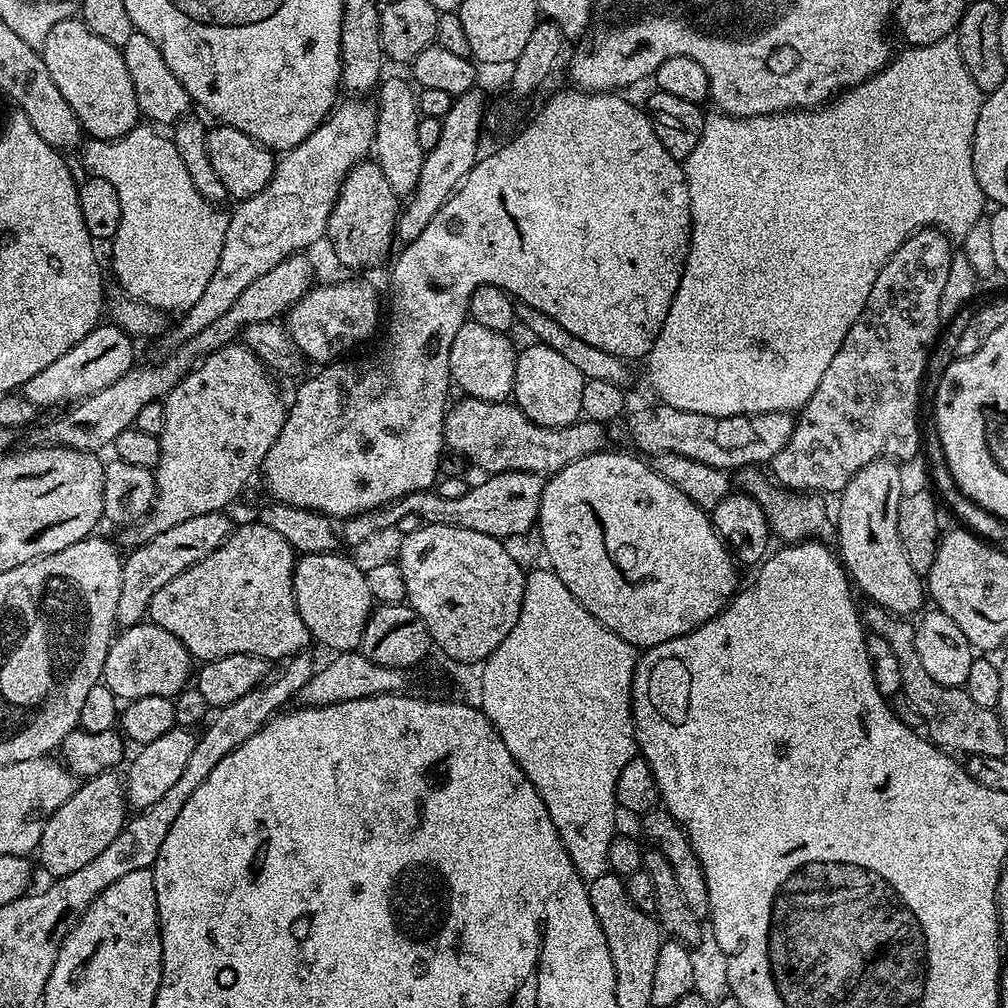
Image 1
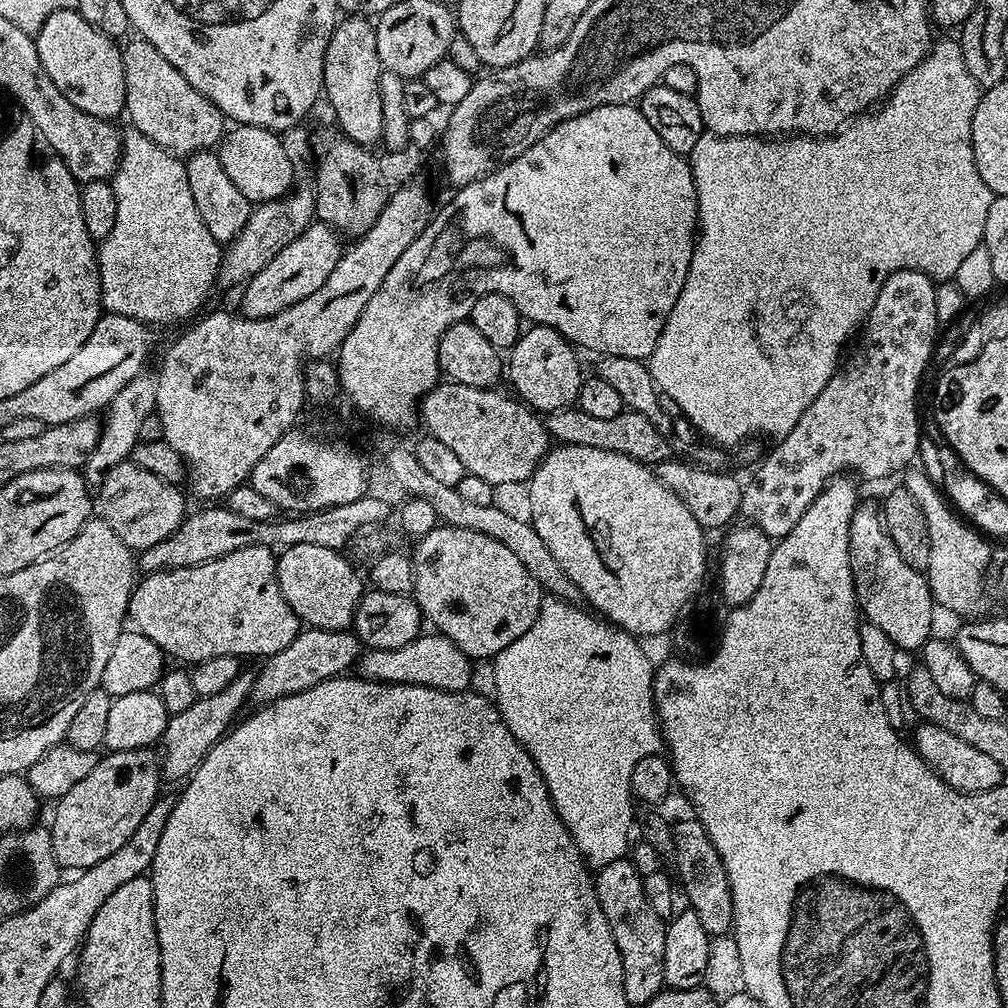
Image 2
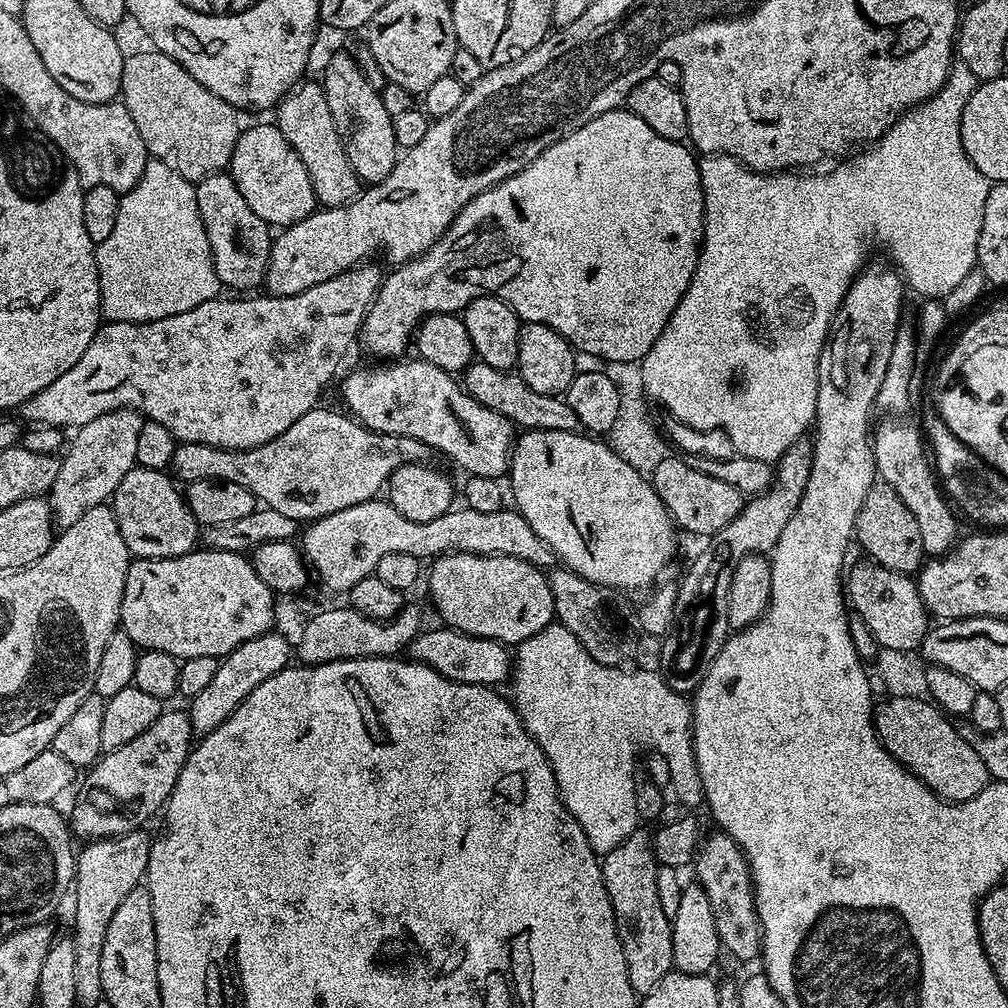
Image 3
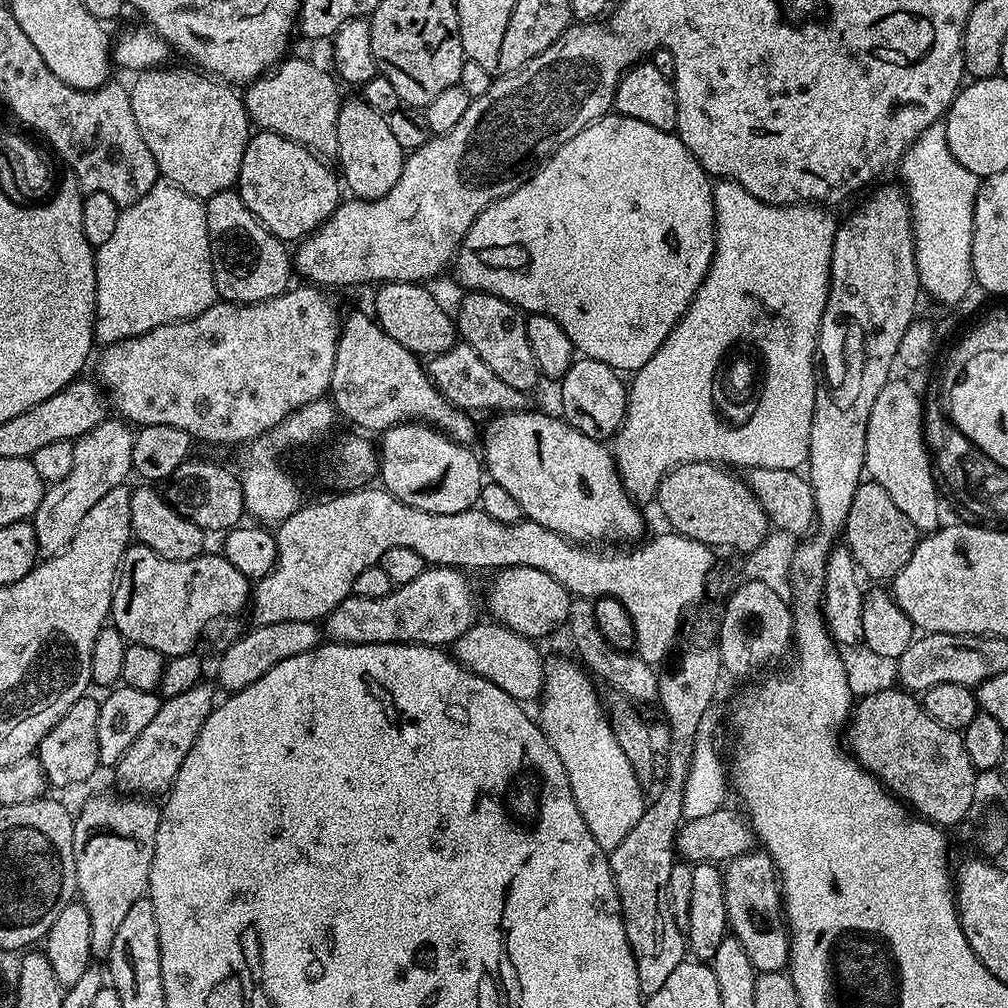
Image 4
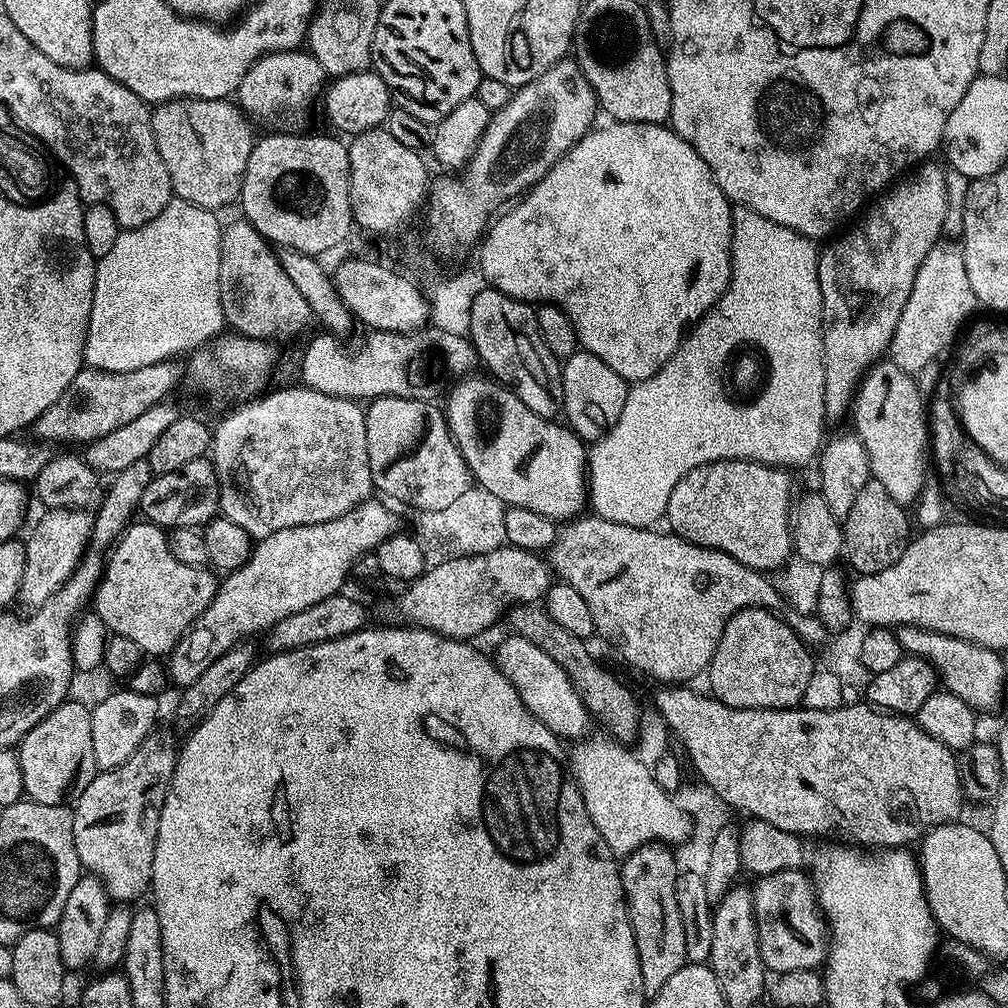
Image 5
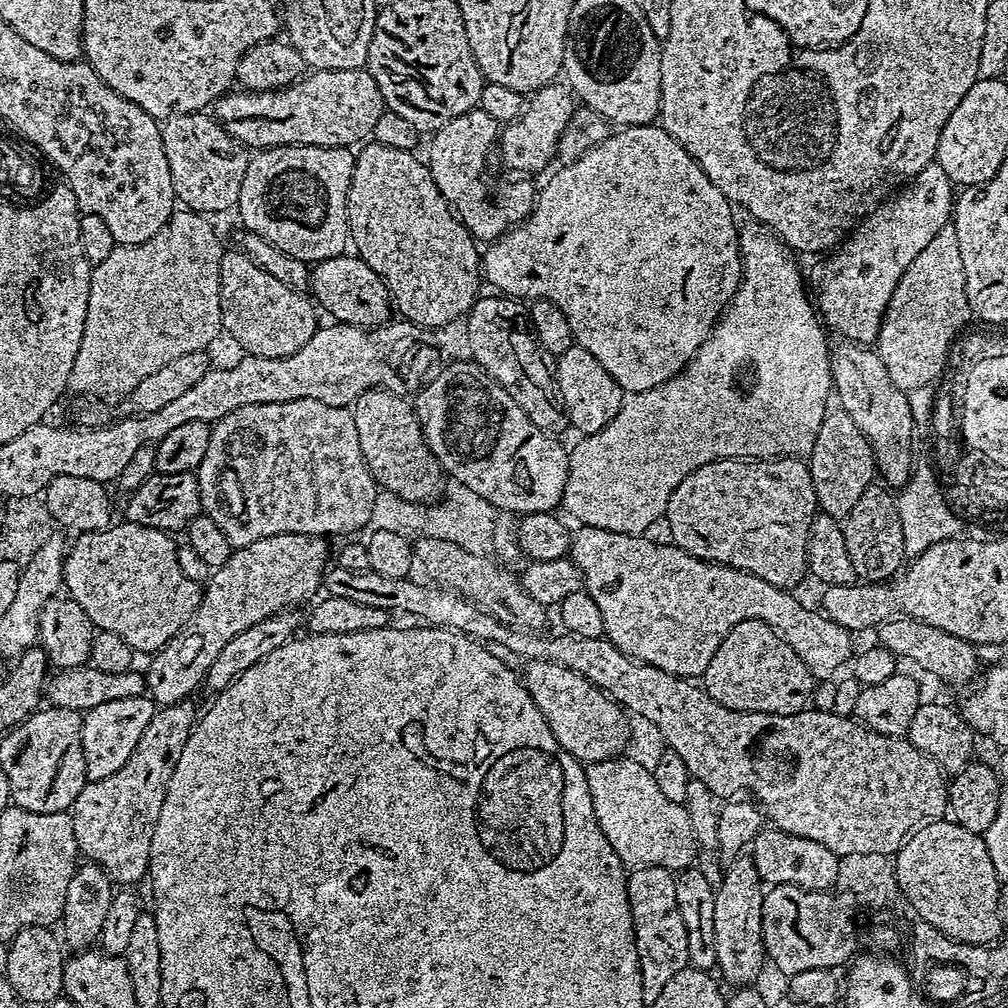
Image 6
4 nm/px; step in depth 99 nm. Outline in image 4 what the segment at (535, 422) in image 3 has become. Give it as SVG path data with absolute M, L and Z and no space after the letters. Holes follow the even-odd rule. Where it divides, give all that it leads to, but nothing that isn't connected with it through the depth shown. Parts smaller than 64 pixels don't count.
M458 342L450 350L431 357L427 361L426 369L433 386L448 399L454 407L469 414L484 411L487 414L499 414L501 412L523 412L529 407L529 393L522 390L514 390L478 358L478 354L471 346Z

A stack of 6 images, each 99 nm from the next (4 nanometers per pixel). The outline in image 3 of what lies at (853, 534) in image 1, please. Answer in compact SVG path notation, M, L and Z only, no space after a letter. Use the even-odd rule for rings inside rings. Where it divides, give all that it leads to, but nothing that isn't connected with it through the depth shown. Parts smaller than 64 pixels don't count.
M863 563L851 565L846 576L846 600L851 611L870 626L880 648L917 651L930 629L930 614L920 597L919 583L911 575L886 570L881 564Z

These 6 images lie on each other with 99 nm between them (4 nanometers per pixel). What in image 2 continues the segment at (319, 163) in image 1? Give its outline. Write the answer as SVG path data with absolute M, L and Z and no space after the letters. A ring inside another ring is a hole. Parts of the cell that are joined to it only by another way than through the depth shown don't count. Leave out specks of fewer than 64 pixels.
M293 187L288 195L281 196L278 200L268 200L264 204L258 204L253 207L250 218L246 226L236 233L236 237L223 249L220 257L219 283L237 284L243 286L282 246L290 246L298 234L307 230L309 224L313 223L316 214L316 193L311 187L299 188ZM141 374L126 382L121 388L111 393L112 401L108 404L108 417L103 417L98 446L89 454L88 461L84 463L82 475L89 485L99 485L105 474L114 466L131 457L134 446L140 443L139 428L142 421L153 416L158 398L158 386L155 375Z

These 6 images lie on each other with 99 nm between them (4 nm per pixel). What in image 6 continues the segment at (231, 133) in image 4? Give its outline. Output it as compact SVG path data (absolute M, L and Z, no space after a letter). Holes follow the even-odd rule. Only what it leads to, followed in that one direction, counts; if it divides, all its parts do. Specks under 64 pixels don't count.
M201 110L170 116L163 121L160 133L166 162L170 162L170 182L174 182L176 199L185 209L213 214L231 208L233 211L239 205L250 152L224 129L215 115Z

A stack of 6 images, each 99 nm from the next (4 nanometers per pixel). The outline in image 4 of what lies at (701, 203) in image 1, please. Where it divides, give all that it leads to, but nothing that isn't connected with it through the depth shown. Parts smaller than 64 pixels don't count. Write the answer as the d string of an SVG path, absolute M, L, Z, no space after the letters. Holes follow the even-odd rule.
M937 122L904 152L898 165L899 179L912 205L912 237L920 287L942 304L960 304L974 288L972 239L974 202L982 183L950 154L943 123ZM723 178L715 181L712 189L714 214L716 215L716 249L708 267L702 286L694 294L690 306L684 316L670 330L666 342L658 346L654 358L646 362L630 380L628 388L628 409L620 431L614 437L614 459L620 480L629 496L637 502L651 501L660 487L660 479L671 468L690 462L719 462L724 466L737 464L741 470L770 466L770 470L800 470L808 463L810 450L810 426L814 418L816 405L816 385L818 383L818 357L816 355L816 339L820 333L822 314L826 310L826 298L830 286L830 262L832 247L838 227L837 217L832 217L827 207L814 204L767 204L754 194L750 194L738 182Z

